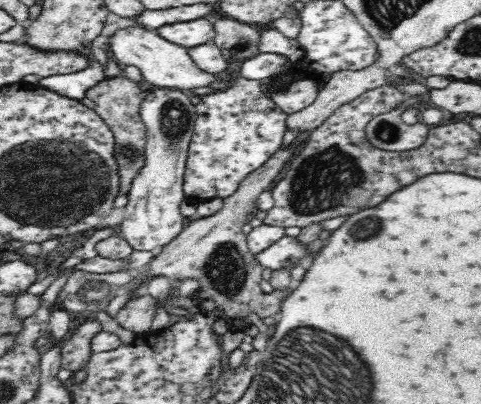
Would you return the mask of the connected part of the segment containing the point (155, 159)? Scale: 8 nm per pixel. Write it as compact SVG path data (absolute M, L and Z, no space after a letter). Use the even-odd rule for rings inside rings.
M152 87L147 89L147 97L141 103L141 120L147 126L145 163L133 178L123 220L117 230L134 251L153 251L167 246L187 224L179 207L185 200L183 177L197 116L196 106L189 98L181 90Z

